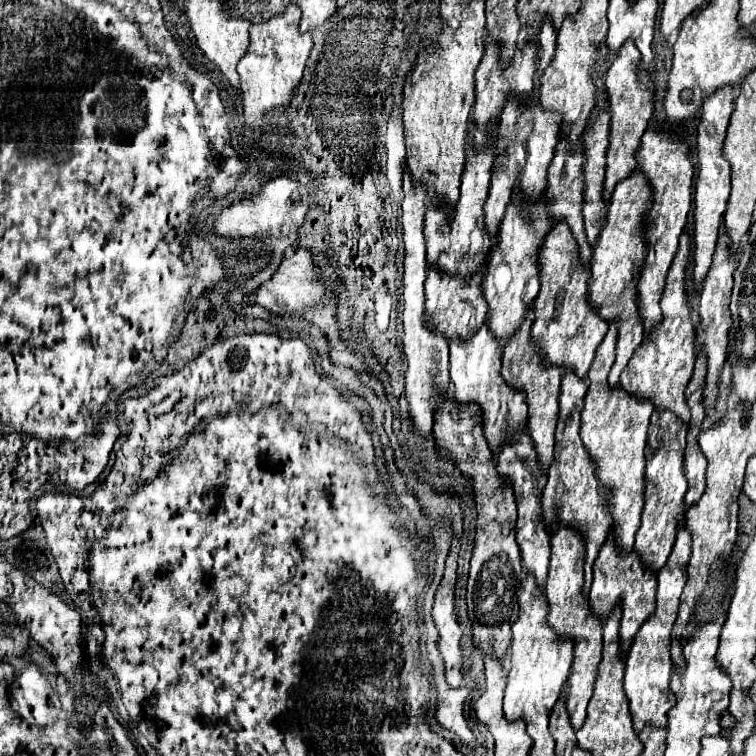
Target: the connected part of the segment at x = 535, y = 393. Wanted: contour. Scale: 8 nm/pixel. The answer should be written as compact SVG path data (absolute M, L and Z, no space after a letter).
M531 305L531 311L529 311L525 323L521 325L521 329L515 333L515 337L511 337L511 341L503 349L501 375L503 375L503 379L507 381L509 387L525 393L527 407L529 407L527 433L529 433L529 437L533 441L539 467L547 475L547 469L551 467L553 453L555 453L555 425L557 425L557 411L559 411L557 397L559 397L559 385L561 385L563 369L559 369L559 367L543 367L541 365L539 353L535 351L535 347L529 341L531 323L533 323L533 305Z

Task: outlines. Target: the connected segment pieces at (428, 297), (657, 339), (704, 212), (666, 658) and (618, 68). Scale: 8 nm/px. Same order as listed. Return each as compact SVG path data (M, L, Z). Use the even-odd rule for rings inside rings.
M429 269L429 275L425 279L425 305L427 305L427 325L435 329L437 333L443 333L447 341L459 339L469 341L477 329L481 329L483 321L487 319L487 303L481 295L481 277L483 273L475 275L469 283L461 281L457 277L443 277L435 269Z
M683 233L679 241L679 251L675 255L675 261L669 269L667 283L663 289L661 297L661 311L663 311L663 321L653 329L649 335L649 341L637 347L633 359L621 373L621 383L619 387L643 401L649 401L657 411L673 411L677 419L687 425L687 405L685 405L685 387L693 377L693 365L695 365L695 327L689 317L689 307L687 307L687 297L685 297L685 265L689 257L689 235Z
M723 87L719 89L715 95L707 97L703 101L703 113L701 113L701 121L697 127L697 173L695 173L695 195L693 195L693 203L695 203L695 211L693 211L693 221L695 221L695 229L693 229L693 287L695 291L701 289L703 279L709 271L711 265L711 257L715 251L715 243L717 243L717 235L719 235L719 227L723 221L723 213L727 207L727 197L729 197L729 163L723 159L723 139L725 139L725 131L727 131L727 123L729 117L733 113L733 89Z
M687 531L677 533L675 549L671 551L671 557L667 559L667 565L659 571L657 581L657 611L643 623L639 633L633 639L633 645L627 655L627 669L625 669L625 695L629 699L629 709L633 715L633 729L639 735L643 727L667 727L667 711L675 705L675 695L669 689L669 679L671 679L671 629L677 619L679 611L679 599L681 591L687 581L687 561L691 553L691 537Z
M625 41L621 51L615 55L607 75L605 75L605 93L607 93L607 109L611 113L611 135L607 147L607 169L605 169L605 185L603 185L603 201L609 203L609 197L615 185L629 177L635 169L635 151L639 147L641 135L645 133L651 111L653 111L653 85L651 75L643 75L637 79L637 63L641 53L635 49L633 41Z

